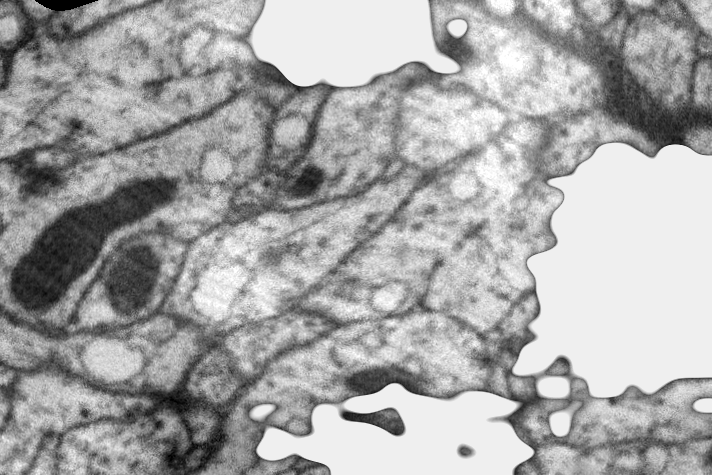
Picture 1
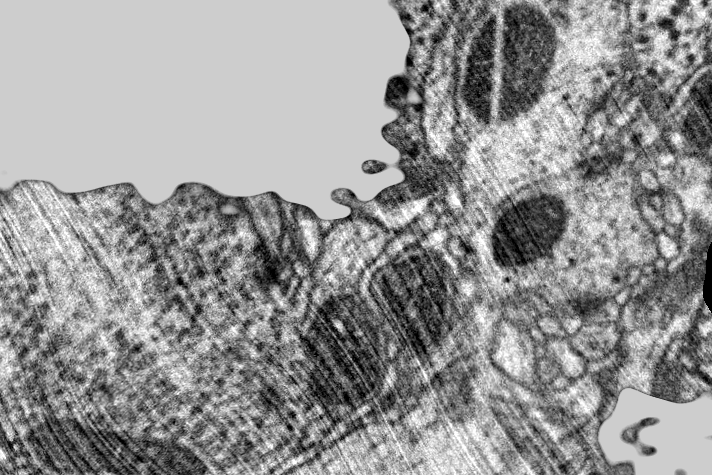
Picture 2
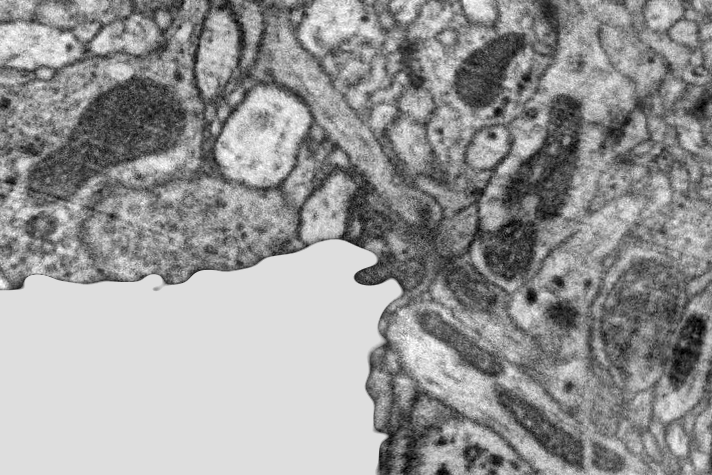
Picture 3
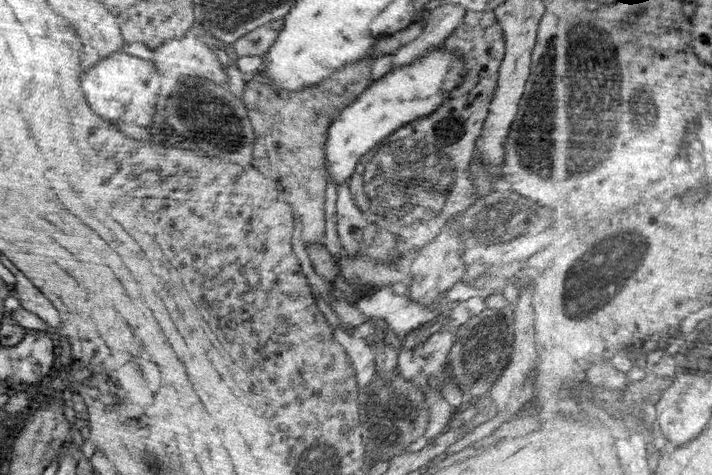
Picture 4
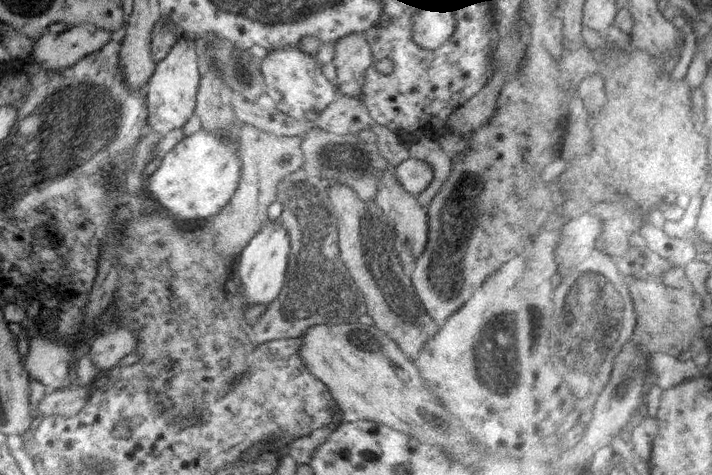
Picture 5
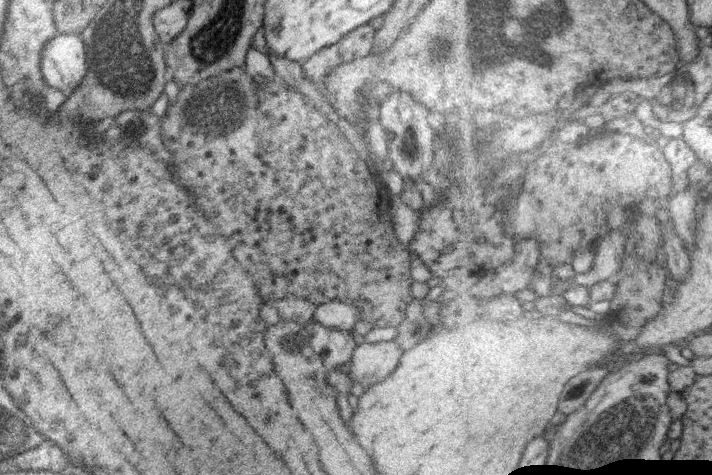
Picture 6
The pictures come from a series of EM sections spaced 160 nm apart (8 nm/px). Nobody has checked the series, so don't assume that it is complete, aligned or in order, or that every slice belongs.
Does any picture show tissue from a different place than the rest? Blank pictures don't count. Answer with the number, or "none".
1

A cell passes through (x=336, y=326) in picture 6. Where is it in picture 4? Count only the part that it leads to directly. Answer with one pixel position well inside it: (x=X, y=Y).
(x=427, y=364)

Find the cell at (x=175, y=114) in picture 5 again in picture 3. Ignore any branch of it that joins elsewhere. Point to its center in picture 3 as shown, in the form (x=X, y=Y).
(x=219, y=46)

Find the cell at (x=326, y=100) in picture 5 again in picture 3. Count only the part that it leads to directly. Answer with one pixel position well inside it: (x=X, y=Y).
(x=335, y=26)

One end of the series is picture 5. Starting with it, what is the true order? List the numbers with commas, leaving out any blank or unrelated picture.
5, 3, 2, 4, 6

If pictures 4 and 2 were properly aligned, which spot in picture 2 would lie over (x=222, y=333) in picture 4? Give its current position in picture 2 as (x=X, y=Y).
(x=161, y=284)

